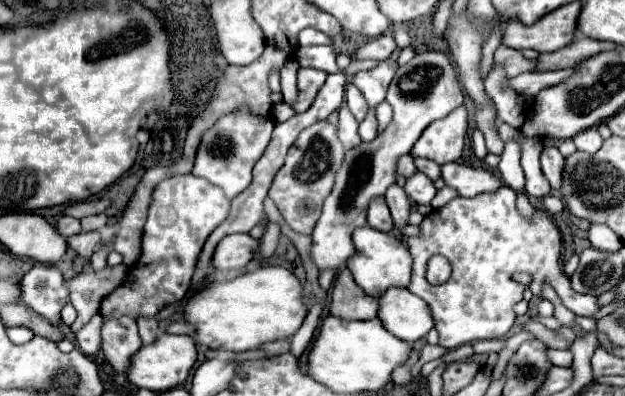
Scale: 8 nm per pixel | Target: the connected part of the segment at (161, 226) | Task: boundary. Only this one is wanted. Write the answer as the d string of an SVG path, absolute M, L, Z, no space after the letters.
M178 175L160 181L154 189L148 221L144 225L142 255L134 263L134 267L130 267L126 281L118 289L114 289L114 293L102 299L100 315L154 319L164 307L182 301L190 289L190 279L198 265L204 241L212 233L212 229L226 219L228 211L230 201L222 193L222 189L210 185L202 177Z

